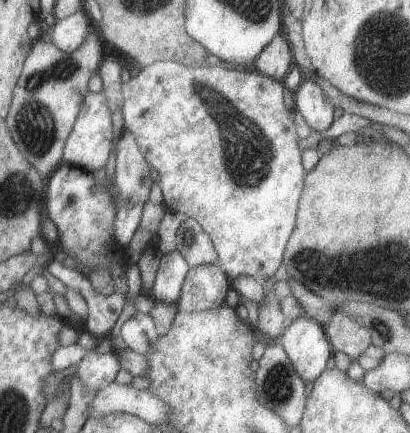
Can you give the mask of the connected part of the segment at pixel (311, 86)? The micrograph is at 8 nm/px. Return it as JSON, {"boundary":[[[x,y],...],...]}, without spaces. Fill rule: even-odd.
{"boundary":[[[307,80],[293,91],[295,112],[301,113],[312,130],[321,133],[331,127],[339,111],[325,95],[322,87]]]}

